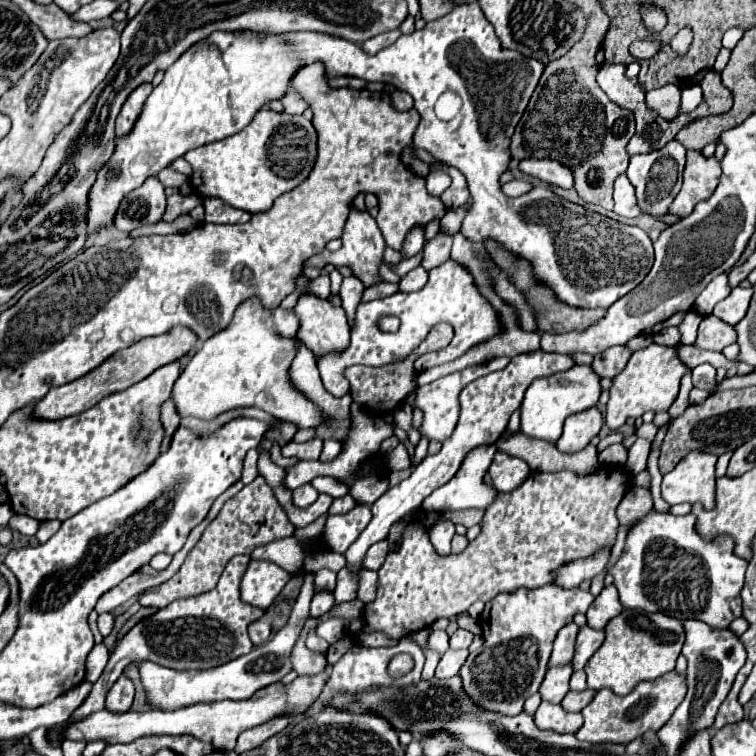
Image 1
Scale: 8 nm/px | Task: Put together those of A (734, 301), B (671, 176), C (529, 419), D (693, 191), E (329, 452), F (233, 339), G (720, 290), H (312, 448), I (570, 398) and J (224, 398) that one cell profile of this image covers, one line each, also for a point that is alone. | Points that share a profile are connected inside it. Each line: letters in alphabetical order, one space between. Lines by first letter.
A
B
C I
D
E
F J
G
H

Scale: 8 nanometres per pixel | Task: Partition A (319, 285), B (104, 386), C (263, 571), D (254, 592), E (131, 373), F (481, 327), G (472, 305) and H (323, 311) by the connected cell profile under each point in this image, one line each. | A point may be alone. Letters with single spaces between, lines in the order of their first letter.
A
B E
C D
F G
H

